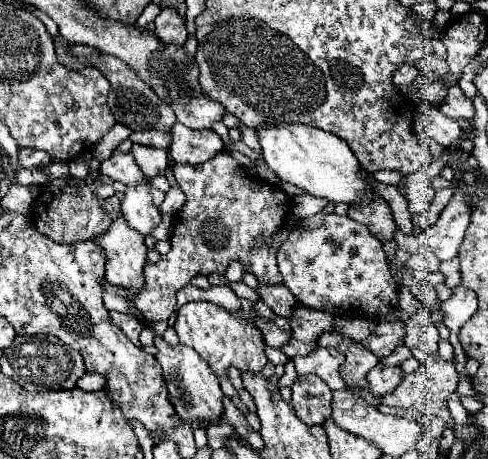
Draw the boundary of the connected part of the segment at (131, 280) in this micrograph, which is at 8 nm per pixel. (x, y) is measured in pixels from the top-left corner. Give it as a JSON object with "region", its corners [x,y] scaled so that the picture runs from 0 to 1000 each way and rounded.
{"region":[[[250,468],[234,477],[221,503],[213,512],[201,512],[193,521],[221,560],[217,573],[217,608],[230,621],[258,625],[266,634],[283,634],[295,621],[291,586],[299,577],[299,534],[295,516],[266,499]]]}

